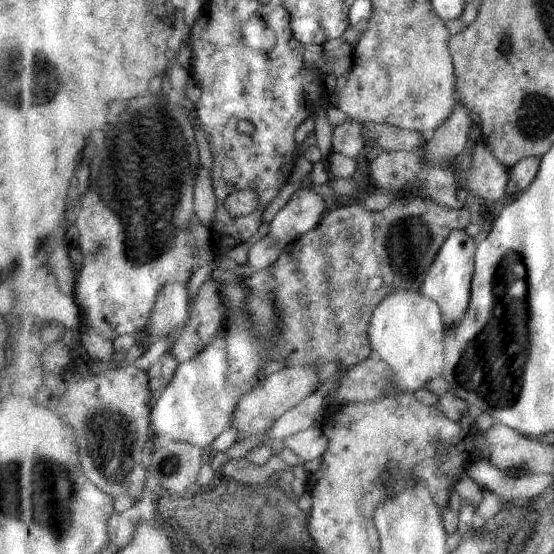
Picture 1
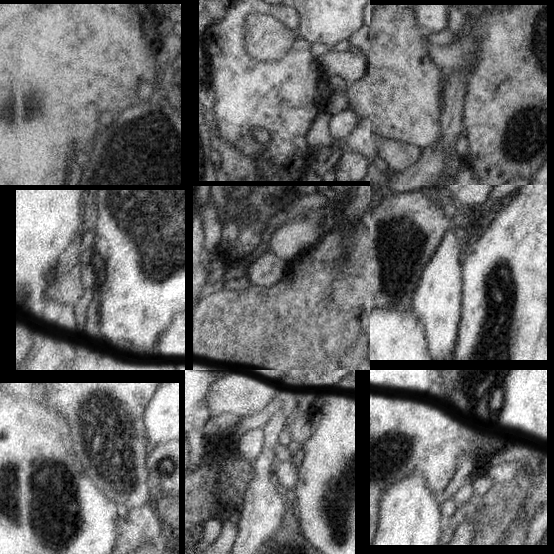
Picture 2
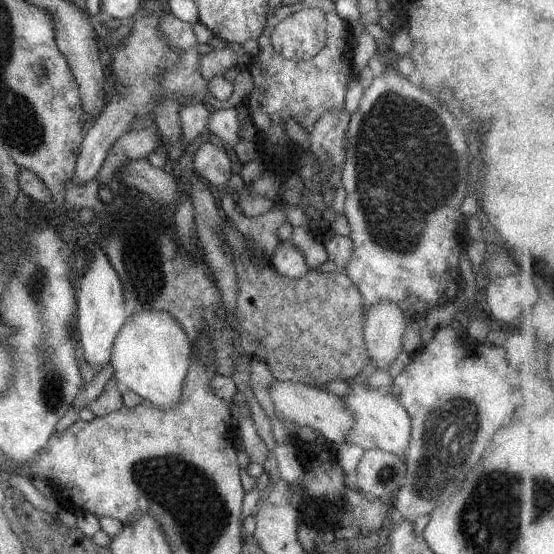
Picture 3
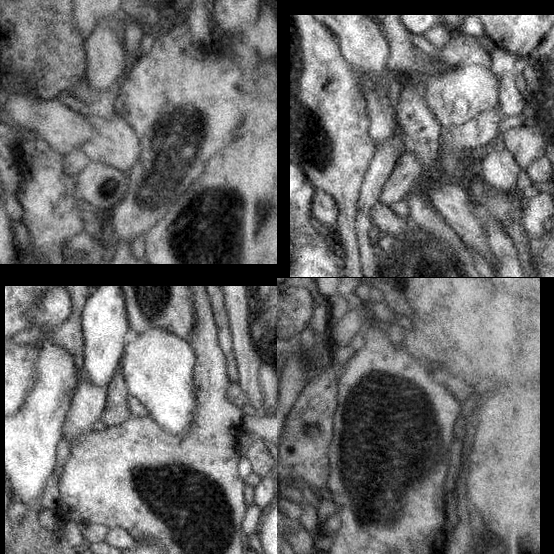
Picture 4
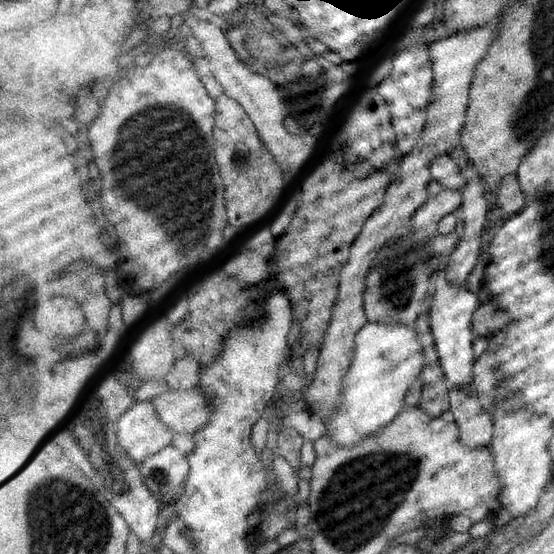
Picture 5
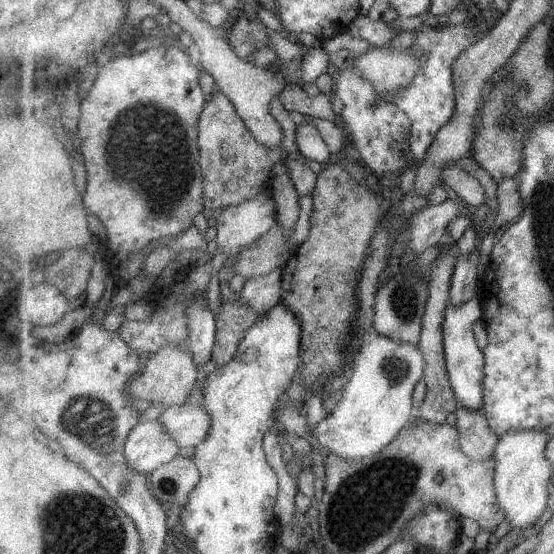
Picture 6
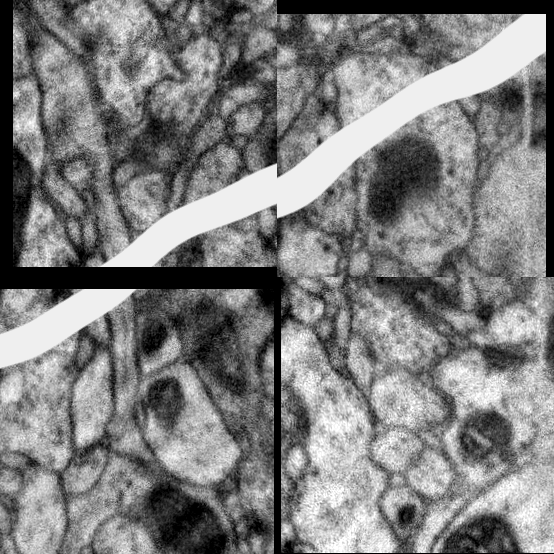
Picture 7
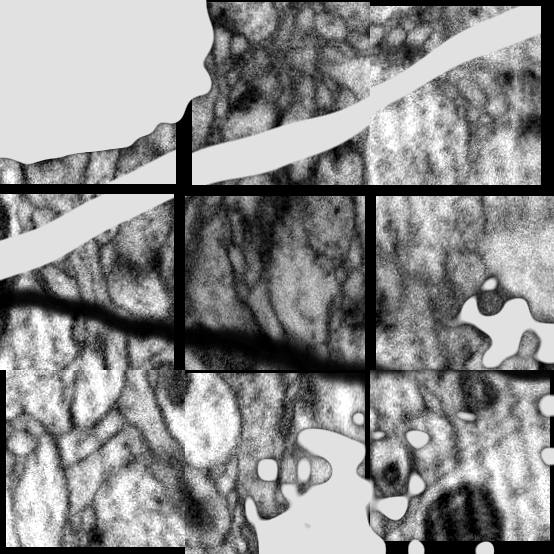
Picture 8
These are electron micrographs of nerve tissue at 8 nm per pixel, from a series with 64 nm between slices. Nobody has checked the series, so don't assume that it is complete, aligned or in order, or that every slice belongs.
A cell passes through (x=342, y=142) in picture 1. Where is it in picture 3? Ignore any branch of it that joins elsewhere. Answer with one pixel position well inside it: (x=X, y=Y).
(x=193, y=119)

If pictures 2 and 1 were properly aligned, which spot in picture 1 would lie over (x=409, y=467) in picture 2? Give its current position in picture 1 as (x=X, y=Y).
(x=413, y=491)

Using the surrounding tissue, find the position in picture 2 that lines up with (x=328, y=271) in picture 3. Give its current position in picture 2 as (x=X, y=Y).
(x=229, y=286)

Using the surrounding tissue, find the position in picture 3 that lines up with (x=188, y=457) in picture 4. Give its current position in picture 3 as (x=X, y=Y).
(x=183, y=449)

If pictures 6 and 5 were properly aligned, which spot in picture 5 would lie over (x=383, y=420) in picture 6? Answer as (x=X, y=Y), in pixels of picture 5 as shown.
(x=376, y=415)

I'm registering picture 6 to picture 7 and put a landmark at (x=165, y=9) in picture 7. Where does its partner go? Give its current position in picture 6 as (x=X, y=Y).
(x=389, y=38)

